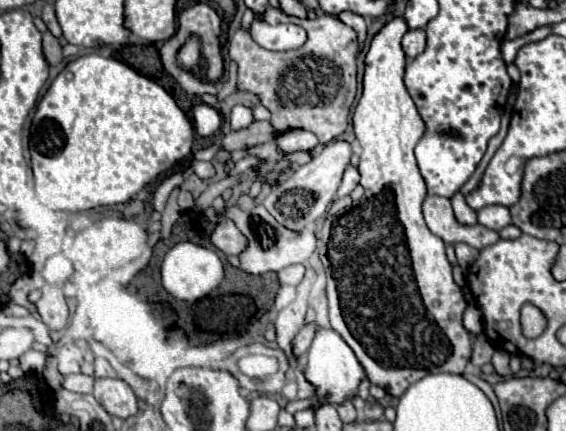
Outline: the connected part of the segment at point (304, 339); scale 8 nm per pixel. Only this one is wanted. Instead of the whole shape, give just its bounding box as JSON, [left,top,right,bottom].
[293,323,317,355]

